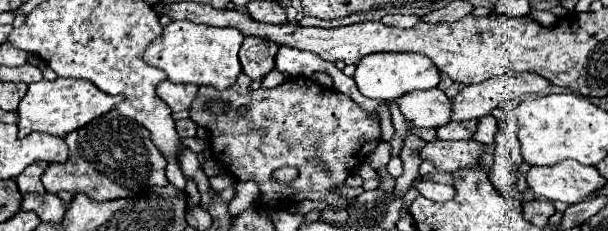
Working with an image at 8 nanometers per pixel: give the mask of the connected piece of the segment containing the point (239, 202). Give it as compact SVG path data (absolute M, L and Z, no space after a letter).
M237 181L235 189L237 189L237 193L235 193L233 201L229 203L229 213L231 215L237 215L239 211L245 211L245 209L253 207L259 199L259 187L253 181L245 181L245 183Z

